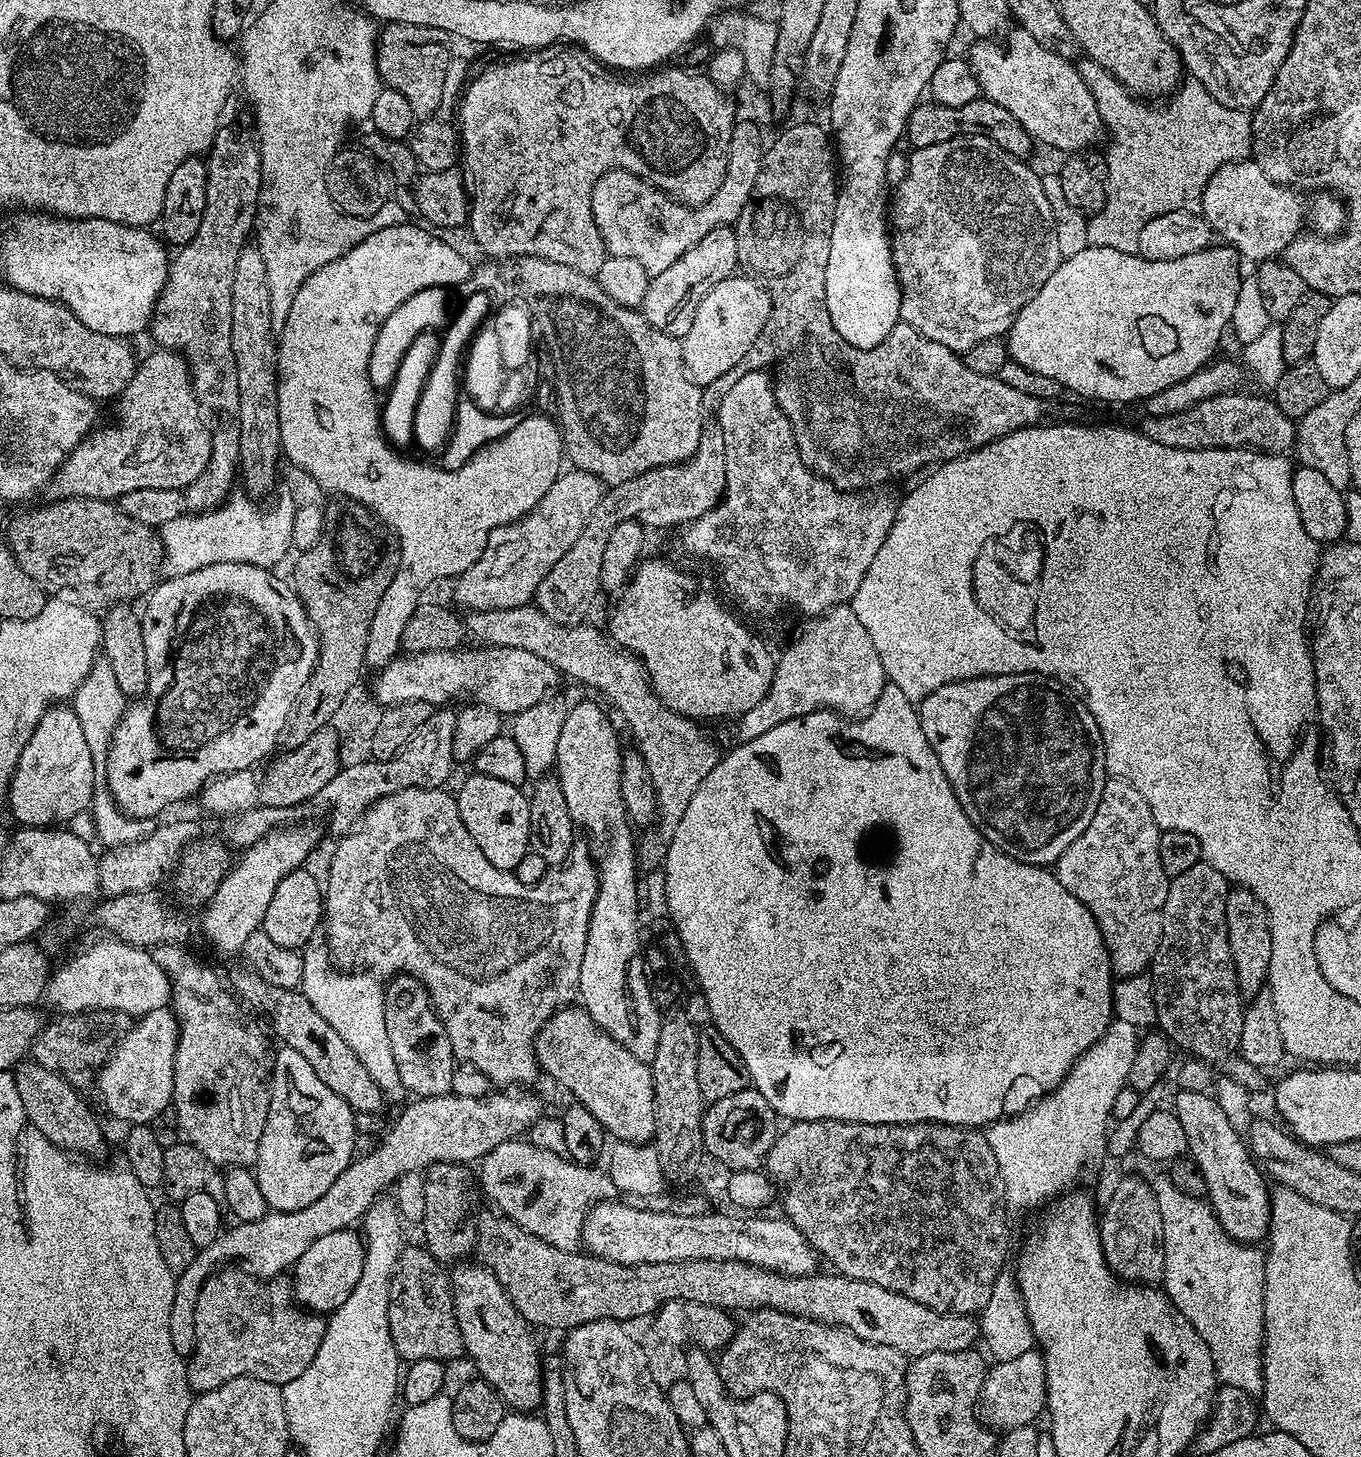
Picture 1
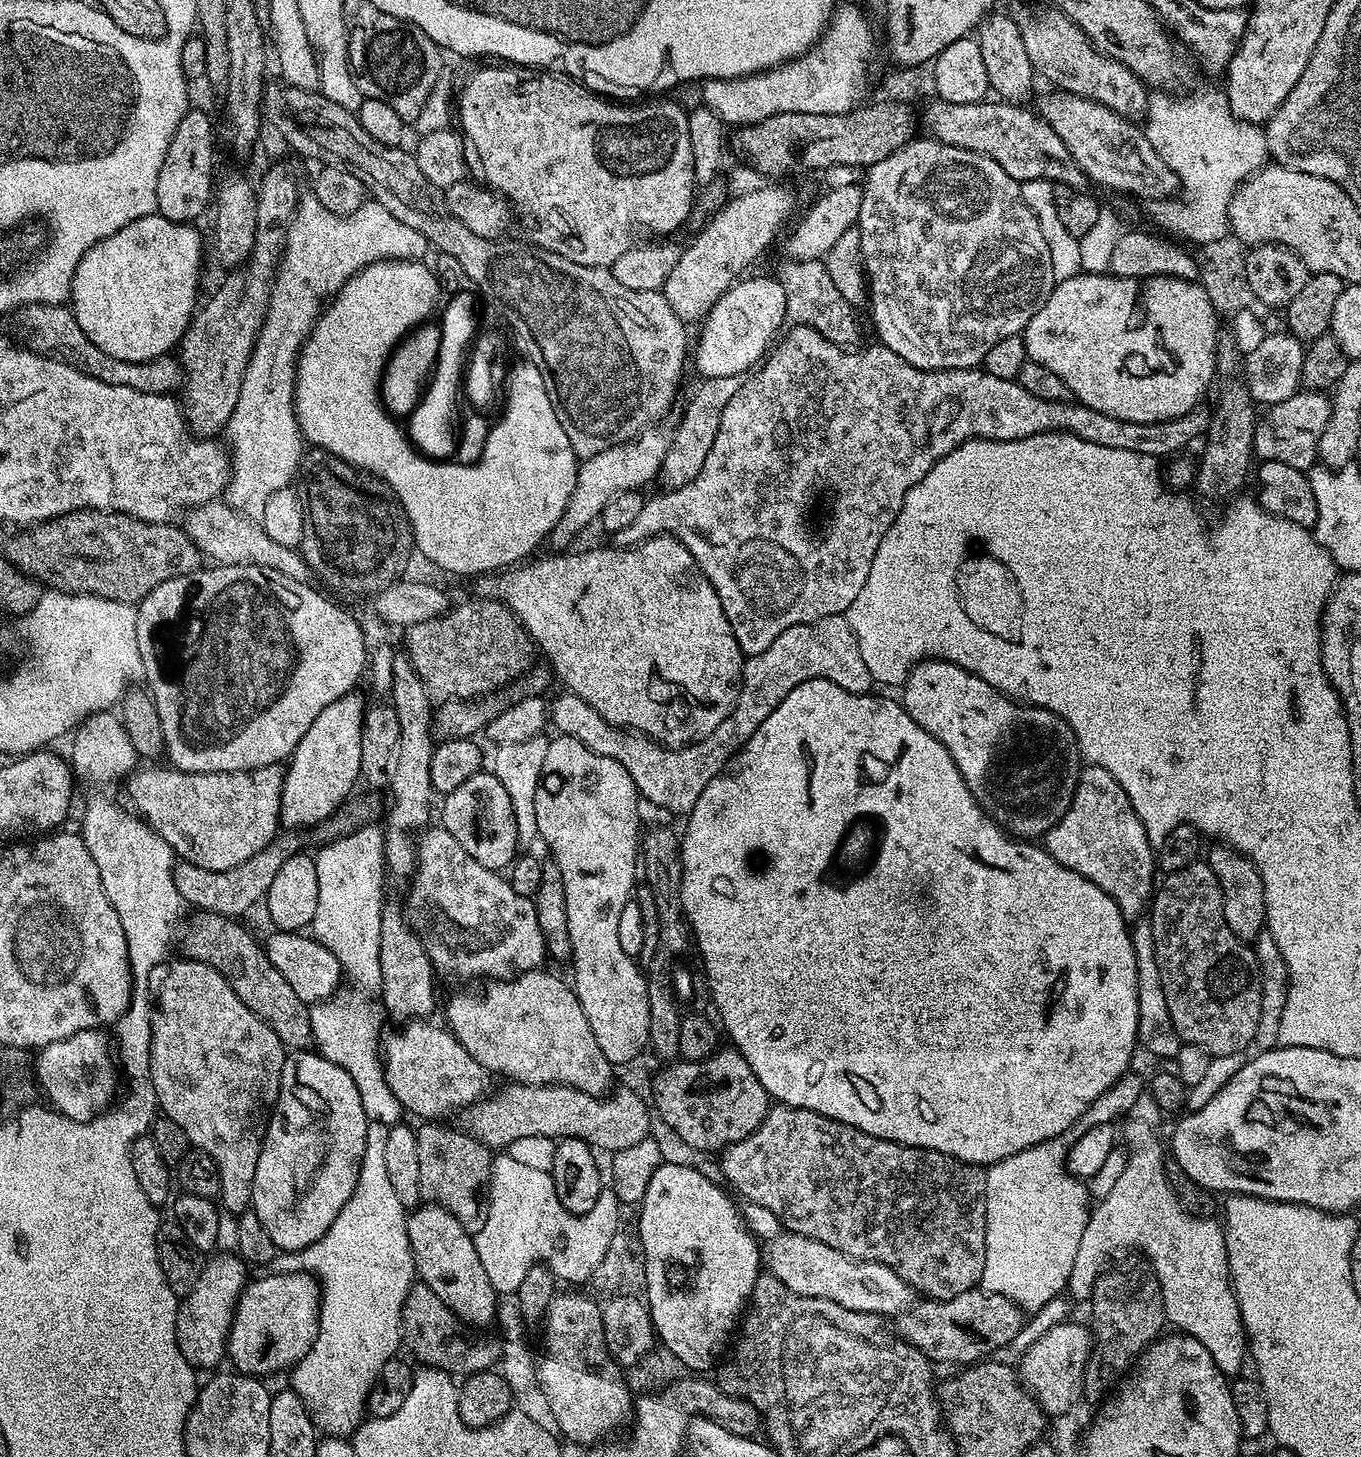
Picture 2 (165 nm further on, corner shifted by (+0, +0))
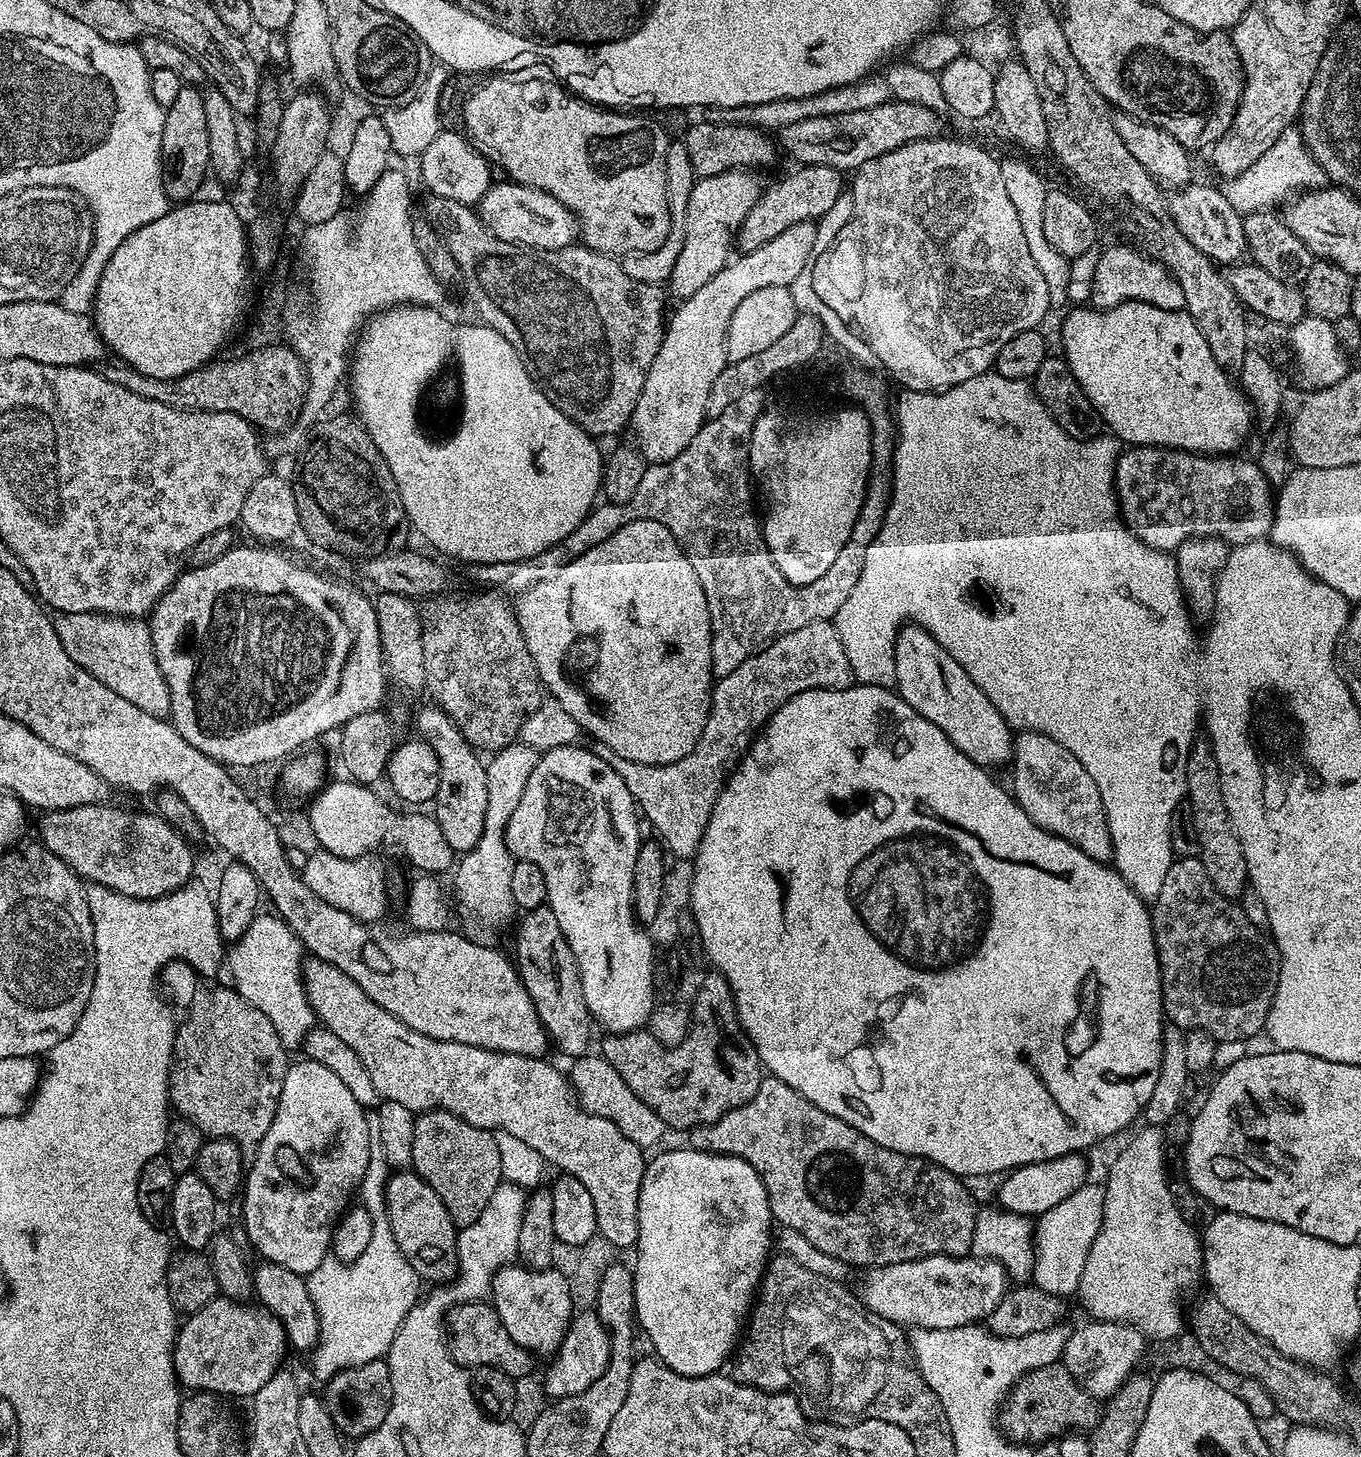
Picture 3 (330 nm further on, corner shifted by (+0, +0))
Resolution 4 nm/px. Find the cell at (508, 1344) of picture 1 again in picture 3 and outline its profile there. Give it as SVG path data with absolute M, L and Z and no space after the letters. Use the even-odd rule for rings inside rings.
M396 1170L389 1175L384 1191L390 1230L398 1250L414 1266L421 1281L451 1282L456 1278L456 1223L450 1218L442 1198L414 1170Z

